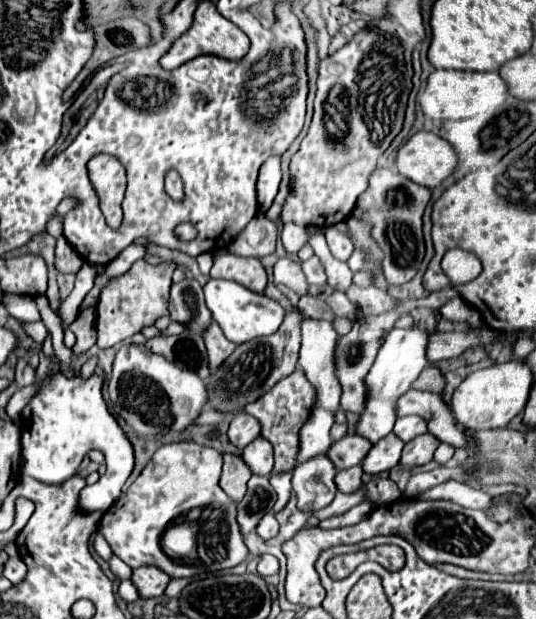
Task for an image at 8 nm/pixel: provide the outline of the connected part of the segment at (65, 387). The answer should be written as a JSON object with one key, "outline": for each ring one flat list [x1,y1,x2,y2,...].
{"outline":[[61,373,53,375,53,381,45,383,43,389,33,397,33,401,21,413,21,473,29,475,41,483,63,483,75,475,81,459,91,449,99,449,105,455,107,471,95,483,81,491,81,509,87,511,107,511,113,501,117,501,121,487,133,471,133,447,125,433,117,425,115,417,109,415,105,399,101,395,103,379,93,375,83,381,79,375,67,379]]}

